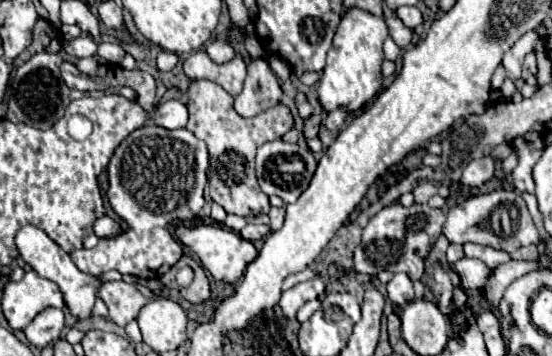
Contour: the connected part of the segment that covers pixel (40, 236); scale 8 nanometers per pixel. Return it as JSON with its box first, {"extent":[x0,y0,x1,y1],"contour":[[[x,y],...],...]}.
{"extent":[16,225,122,319],"contour":[[[24,225],[24,227],[16,233],[16,247],[18,247],[20,257],[22,257],[38,275],[42,275],[42,277],[54,281],[56,285],[60,285],[68,309],[70,309],[72,315],[76,315],[78,319],[88,319],[88,317],[92,315],[92,307],[94,307],[94,301],[96,301],[96,285],[98,285],[100,279],[108,279],[108,281],[122,279],[122,275],[120,275],[118,271],[108,271],[108,273],[102,273],[100,277],[82,273],[82,271],[74,265],[74,261],[70,259],[70,255],[68,255],[60,245],[56,245],[42,229],[38,229],[38,227],[34,227],[34,225]]]}

